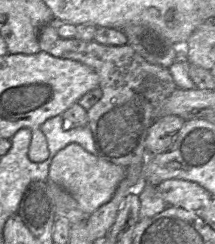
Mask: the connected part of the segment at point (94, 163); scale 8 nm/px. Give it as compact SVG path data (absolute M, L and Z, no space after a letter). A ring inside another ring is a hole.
M72 143L61 149L53 158L49 168L49 181L69 192L77 201L80 209L91 215L111 200L125 174L125 168L122 166L93 155L79 144Z

